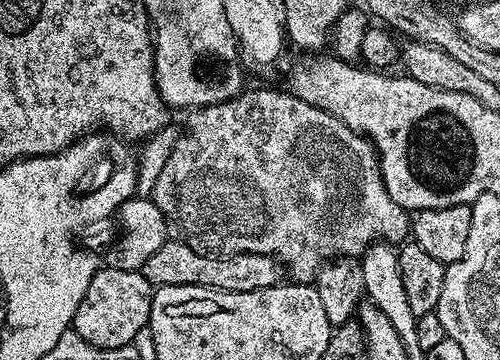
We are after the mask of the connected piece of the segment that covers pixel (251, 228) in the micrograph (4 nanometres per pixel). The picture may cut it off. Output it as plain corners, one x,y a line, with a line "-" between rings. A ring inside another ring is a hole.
248,88
246,91
239,94
238,97
231,98
230,101
222,101
216,105
205,105
196,108
194,112
190,114
191,117
187,121
187,134
180,136
173,147
172,154
169,155
169,161
165,164
164,170
161,171
156,177
155,188
153,192
153,200
157,207
161,207
161,211
165,215
167,224
169,226
170,232
174,234
178,240
185,242
189,247
200,251
206,251
212,255
230,255
232,253
256,253
257,255
269,255
274,257
280,265
283,266
286,276
290,278
292,282
295,283
311,283
314,282
315,278
318,277
320,269
327,264
328,261
332,259
338,259
340,257
353,257
356,259
362,258
364,251
369,248
369,246
379,243
403,243
408,240
409,230
411,227
412,218
409,216
408,210
405,210
397,204
393,198
389,195
389,191
383,185
383,172
379,169
379,155
375,152
375,146
367,140
366,137
361,133
355,133
349,126
347,126
344,121
339,117
334,117
332,113
327,113
324,109
319,109
316,105
310,105
305,103
299,97
296,97
294,93
290,91
284,91
281,93
277,89
251,89

